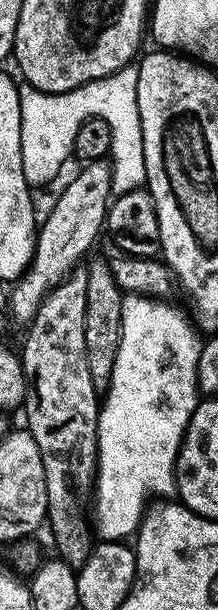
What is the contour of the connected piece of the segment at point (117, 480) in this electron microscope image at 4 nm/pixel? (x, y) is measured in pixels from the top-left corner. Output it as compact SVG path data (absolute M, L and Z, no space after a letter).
M126 295L122 300L120 349L116 353L110 388L104 393L98 413L98 473L92 488L92 527L102 541L129 540L129 535L131 538L142 524L151 500L173 496L176 491L174 462L188 421L200 402L198 362L202 343L191 320L170 305L149 295Z

